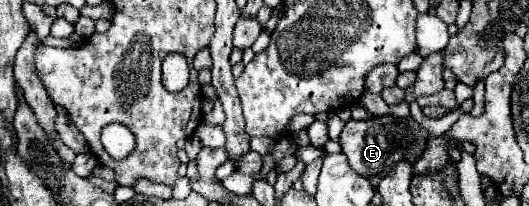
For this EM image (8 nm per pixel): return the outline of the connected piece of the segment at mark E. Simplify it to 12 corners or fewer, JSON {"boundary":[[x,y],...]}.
{"boundary":[[412,118],[348,120],[340,146],[374,186],[420,160],[430,134]]}

